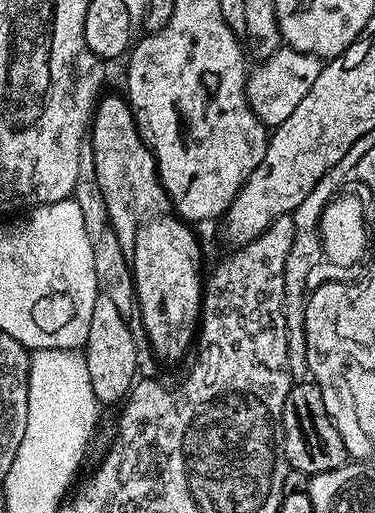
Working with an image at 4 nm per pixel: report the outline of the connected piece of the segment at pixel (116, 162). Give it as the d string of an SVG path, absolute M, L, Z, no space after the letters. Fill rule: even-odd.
M103 94L99 98L88 128L92 141L92 158L96 161L96 181L100 181L100 193L104 193L104 205L120 245L127 253L133 252L138 228L151 217L167 210L168 196L158 178L158 163L147 140L138 129L134 112L121 94Z

